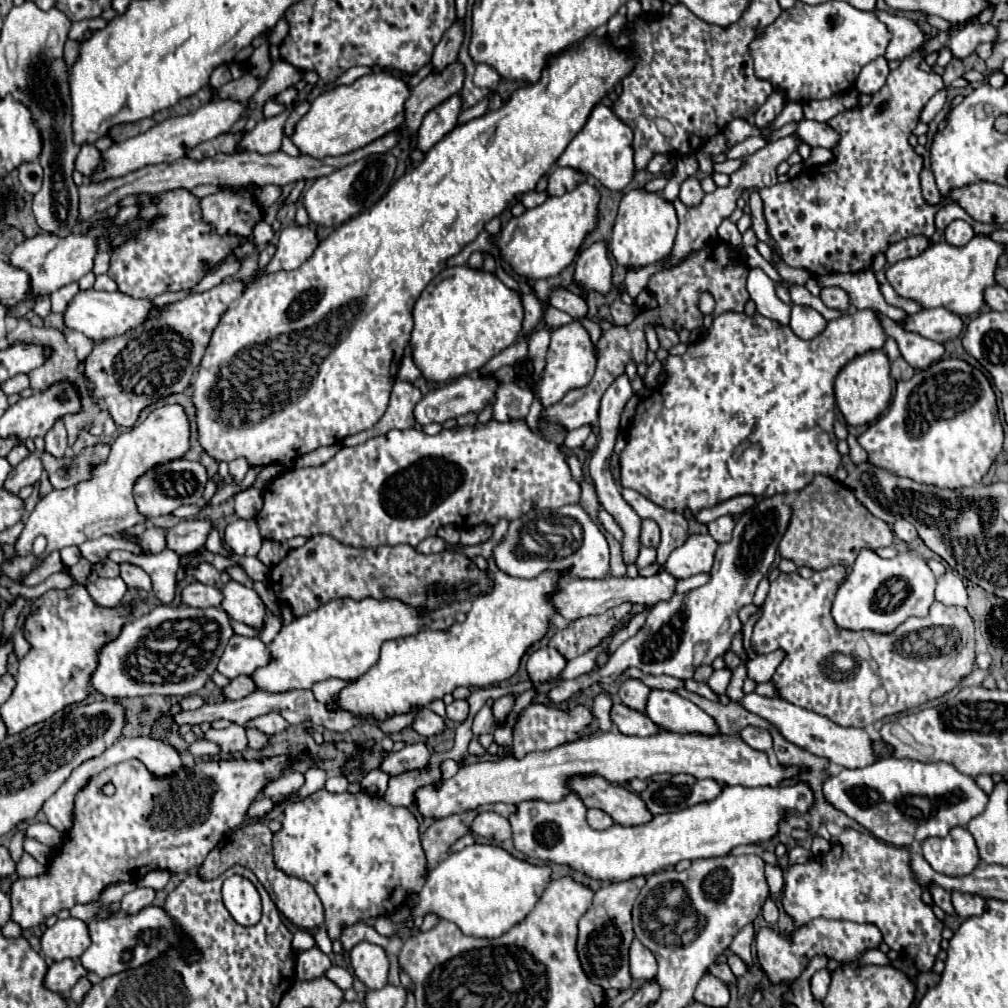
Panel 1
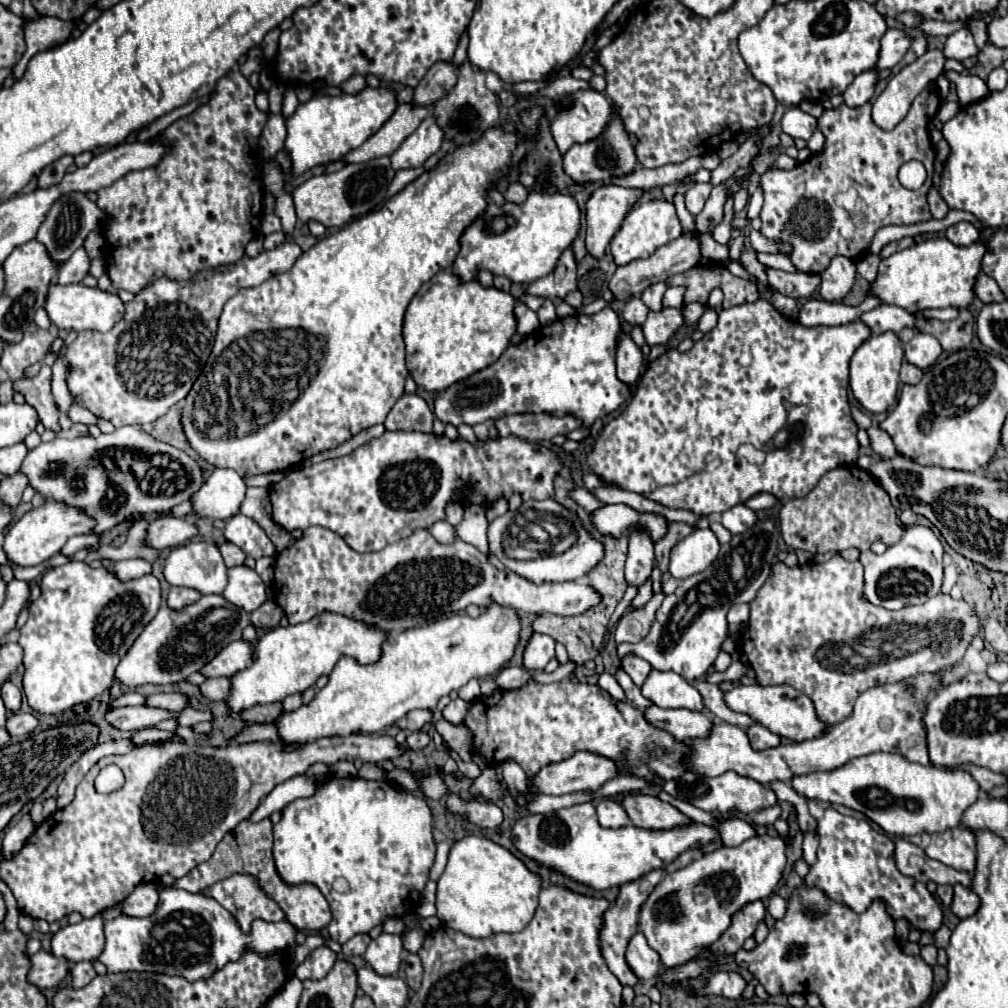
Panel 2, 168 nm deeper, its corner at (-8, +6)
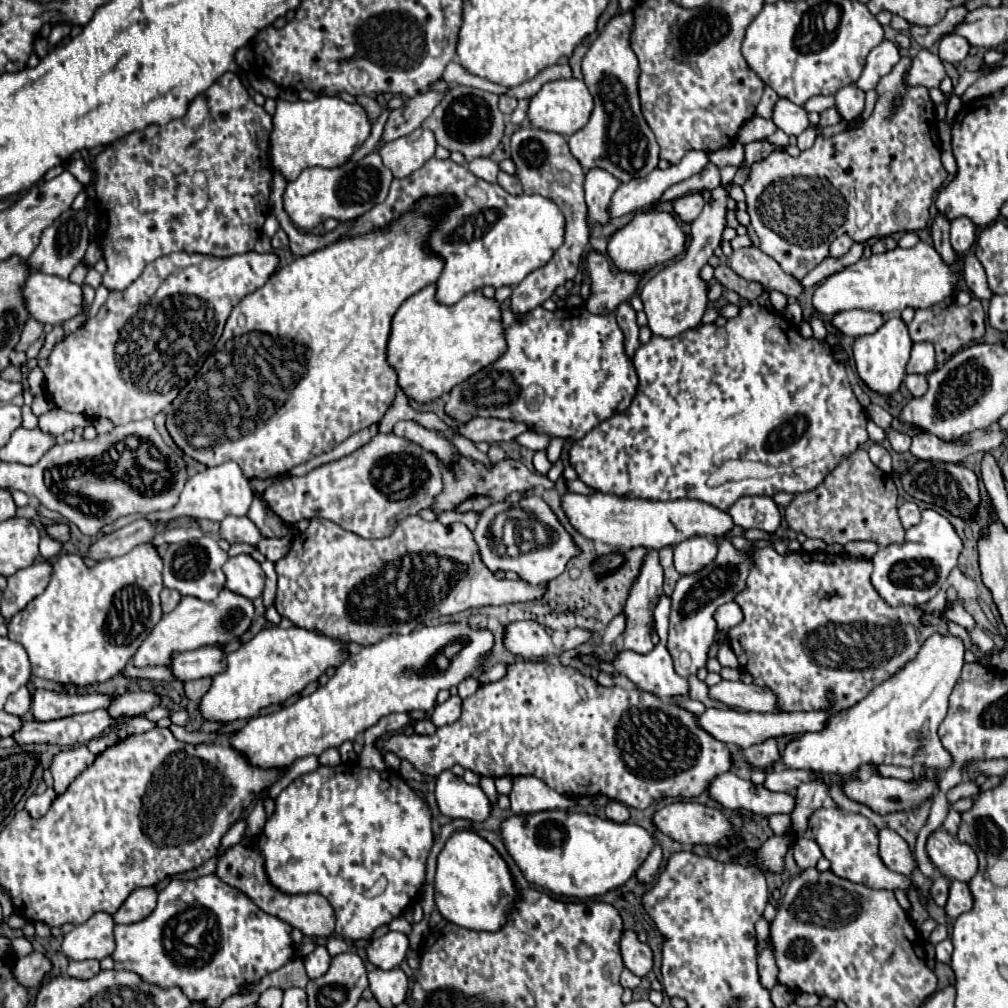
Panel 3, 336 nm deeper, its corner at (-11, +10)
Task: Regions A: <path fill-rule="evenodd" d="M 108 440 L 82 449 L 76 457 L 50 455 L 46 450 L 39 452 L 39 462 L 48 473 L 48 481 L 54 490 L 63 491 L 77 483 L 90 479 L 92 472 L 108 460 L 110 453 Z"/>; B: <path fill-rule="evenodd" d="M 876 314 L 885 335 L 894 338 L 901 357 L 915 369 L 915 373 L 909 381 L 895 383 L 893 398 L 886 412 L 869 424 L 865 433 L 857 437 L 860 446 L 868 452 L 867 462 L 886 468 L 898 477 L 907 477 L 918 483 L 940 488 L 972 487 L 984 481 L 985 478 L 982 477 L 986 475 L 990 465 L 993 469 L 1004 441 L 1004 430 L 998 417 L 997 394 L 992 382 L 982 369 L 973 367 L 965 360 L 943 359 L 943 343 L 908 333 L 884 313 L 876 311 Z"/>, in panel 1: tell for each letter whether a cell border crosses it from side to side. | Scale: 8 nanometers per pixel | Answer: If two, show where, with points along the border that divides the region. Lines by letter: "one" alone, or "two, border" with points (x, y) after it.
A: one
B: two, border (942, 359), (936, 360), (924, 369), (915, 370)

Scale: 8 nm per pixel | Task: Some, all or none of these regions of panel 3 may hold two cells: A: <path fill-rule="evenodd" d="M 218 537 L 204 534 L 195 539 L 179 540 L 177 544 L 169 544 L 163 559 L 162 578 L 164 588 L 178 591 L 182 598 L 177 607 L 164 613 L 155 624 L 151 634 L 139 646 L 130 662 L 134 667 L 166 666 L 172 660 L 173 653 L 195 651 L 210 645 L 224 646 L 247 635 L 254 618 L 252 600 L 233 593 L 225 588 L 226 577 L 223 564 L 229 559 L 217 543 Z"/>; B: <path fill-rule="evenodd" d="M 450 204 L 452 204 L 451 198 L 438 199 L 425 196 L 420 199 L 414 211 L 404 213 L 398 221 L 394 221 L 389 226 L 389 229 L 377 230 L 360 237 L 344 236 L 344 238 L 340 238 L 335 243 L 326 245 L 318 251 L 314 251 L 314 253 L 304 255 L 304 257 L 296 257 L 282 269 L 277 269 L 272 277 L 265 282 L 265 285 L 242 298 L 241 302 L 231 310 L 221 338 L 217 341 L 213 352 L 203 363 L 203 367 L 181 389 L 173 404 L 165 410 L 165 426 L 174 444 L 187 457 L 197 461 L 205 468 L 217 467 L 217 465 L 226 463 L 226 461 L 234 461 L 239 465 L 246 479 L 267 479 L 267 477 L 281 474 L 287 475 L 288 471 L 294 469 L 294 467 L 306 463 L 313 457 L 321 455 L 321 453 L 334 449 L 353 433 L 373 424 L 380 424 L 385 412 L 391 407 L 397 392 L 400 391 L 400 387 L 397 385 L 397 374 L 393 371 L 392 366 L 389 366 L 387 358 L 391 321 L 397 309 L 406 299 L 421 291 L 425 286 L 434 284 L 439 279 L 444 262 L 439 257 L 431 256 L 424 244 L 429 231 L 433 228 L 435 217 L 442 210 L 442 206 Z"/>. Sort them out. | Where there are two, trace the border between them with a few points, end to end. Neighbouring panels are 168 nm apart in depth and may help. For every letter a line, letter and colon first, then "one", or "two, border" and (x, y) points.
A: two, border (224, 588), (213, 600), (209, 601), (191, 595), (182, 596)
B: one

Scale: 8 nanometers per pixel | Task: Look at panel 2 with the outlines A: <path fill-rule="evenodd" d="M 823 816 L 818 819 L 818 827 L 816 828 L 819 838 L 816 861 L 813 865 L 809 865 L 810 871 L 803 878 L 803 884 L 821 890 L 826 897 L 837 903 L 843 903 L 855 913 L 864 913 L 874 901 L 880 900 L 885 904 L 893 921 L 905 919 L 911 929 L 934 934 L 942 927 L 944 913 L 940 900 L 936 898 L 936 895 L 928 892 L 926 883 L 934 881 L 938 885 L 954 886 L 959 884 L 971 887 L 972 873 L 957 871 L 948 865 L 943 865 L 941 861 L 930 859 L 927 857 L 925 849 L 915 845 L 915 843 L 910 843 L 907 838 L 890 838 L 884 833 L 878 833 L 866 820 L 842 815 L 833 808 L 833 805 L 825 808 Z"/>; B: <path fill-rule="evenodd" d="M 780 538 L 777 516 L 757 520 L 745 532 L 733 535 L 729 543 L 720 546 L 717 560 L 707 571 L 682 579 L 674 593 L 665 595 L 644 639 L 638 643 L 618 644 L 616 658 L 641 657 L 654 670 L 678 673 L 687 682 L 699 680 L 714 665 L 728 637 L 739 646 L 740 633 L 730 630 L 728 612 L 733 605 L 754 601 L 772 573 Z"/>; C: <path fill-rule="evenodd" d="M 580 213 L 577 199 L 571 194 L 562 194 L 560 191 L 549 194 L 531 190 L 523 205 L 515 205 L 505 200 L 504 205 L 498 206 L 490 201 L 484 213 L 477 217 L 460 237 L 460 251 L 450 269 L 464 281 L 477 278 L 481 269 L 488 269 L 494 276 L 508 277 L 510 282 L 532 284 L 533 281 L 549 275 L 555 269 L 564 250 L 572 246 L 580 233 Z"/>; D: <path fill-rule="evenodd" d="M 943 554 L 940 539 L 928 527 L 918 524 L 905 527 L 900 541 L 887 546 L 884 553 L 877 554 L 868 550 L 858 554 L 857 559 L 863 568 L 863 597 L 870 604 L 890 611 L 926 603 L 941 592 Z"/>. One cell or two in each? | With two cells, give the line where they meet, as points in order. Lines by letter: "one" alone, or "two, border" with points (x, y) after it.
A: two, border (894, 837), (894, 864), (907, 876), (921, 880), (925, 884)
B: one
C: one
D: one

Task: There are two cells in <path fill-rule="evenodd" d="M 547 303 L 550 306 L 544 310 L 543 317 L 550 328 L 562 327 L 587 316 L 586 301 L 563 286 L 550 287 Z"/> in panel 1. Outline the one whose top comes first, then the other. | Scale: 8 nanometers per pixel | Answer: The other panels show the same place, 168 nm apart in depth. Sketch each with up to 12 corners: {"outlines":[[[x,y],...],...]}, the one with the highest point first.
{"outlines":[[[552,285],[550,306],[574,320],[587,316],[586,301],[563,286]],[[548,306],[543,313],[550,328],[572,323],[573,317],[555,307]]]}

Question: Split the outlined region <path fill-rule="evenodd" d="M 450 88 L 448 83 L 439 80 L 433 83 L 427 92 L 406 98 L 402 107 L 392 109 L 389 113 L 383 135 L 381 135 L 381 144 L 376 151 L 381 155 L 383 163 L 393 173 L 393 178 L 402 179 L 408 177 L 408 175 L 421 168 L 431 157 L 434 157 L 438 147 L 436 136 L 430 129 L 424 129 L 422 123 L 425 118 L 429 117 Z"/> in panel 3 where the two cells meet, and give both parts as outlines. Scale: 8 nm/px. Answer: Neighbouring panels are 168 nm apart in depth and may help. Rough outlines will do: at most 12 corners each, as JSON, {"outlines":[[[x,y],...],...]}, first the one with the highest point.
{"outlines":[[[439,80],[389,113],[380,142],[421,127],[450,88]],[[421,126],[376,151],[402,179],[434,157],[435,134]]]}

